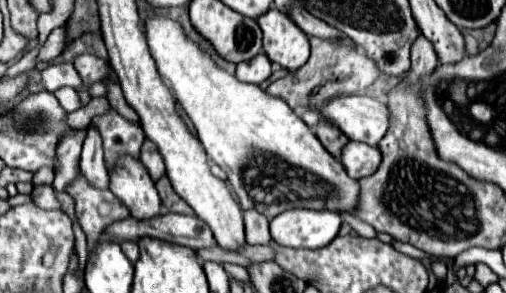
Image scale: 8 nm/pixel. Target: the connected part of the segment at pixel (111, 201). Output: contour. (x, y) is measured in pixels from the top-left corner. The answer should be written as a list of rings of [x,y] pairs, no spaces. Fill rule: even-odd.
[[[80,174],[66,192],[76,200],[76,214],[88,238],[88,252],[94,250],[94,240],[110,224],[128,218],[128,208],[110,192],[92,188]]]

